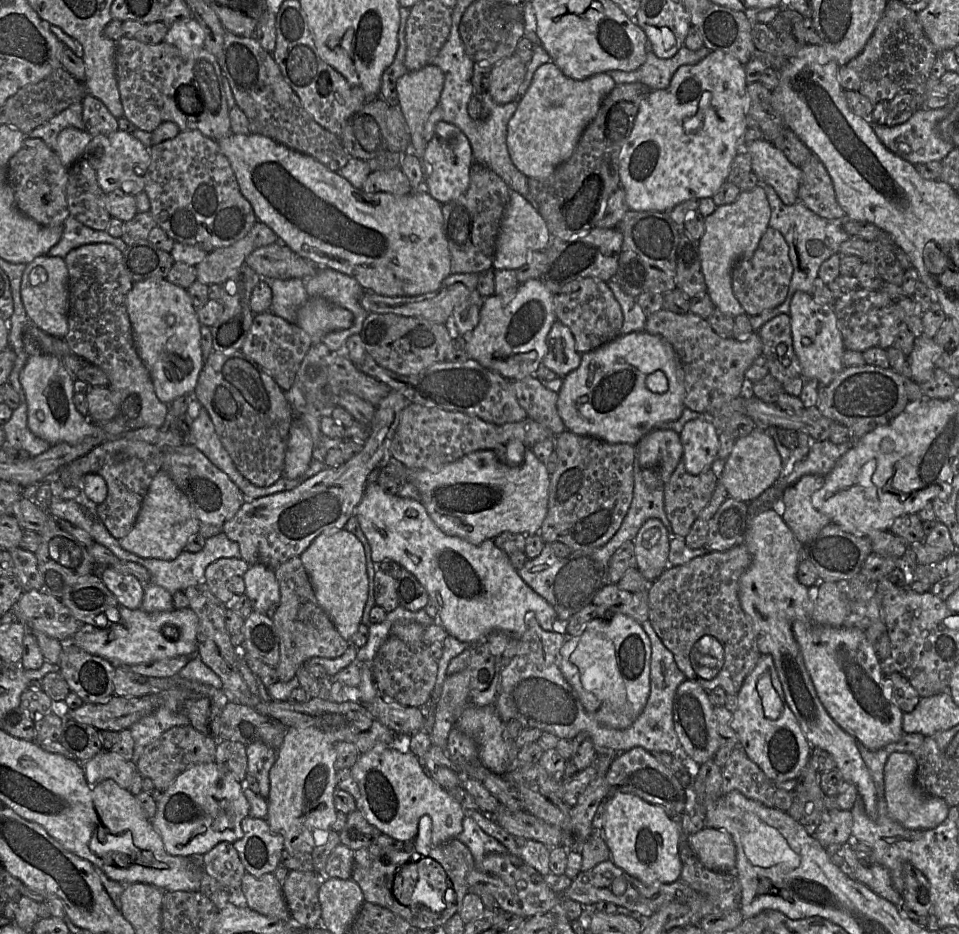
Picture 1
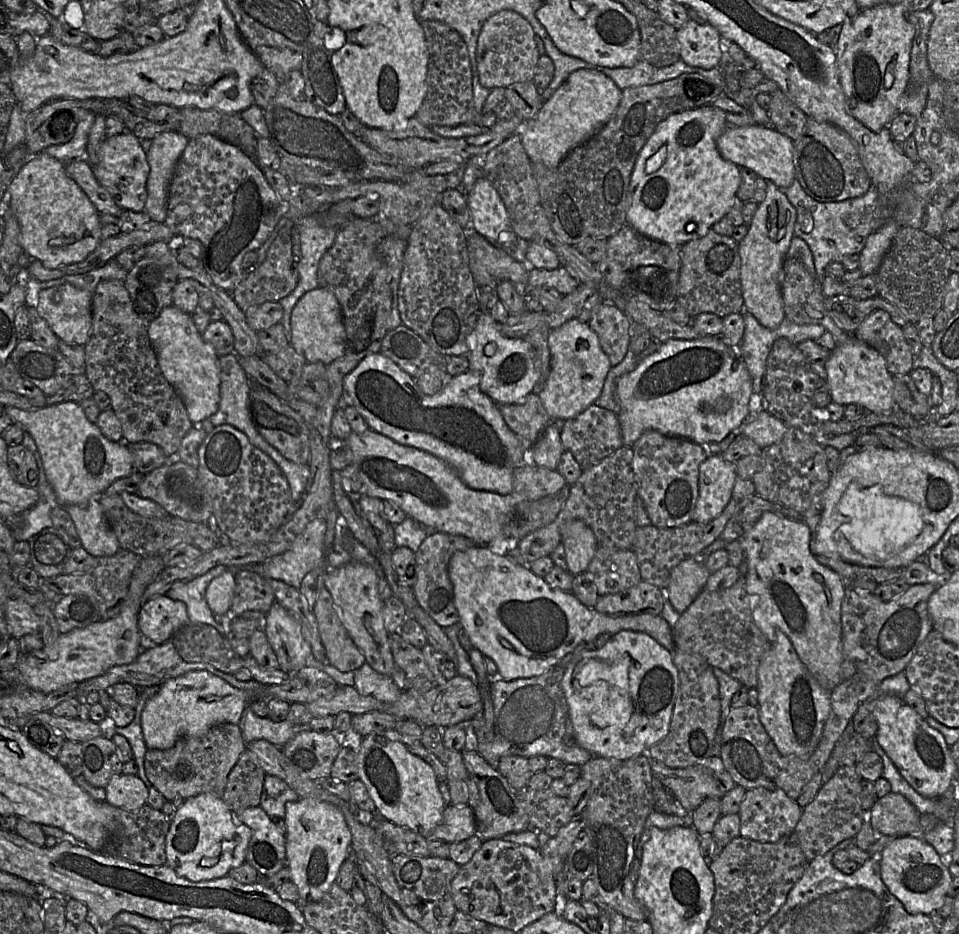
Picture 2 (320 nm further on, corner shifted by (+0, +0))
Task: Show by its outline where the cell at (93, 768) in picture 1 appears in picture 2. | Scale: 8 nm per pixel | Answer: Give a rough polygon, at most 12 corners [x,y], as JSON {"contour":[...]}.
{"contour":[[137,775],[113,777],[105,801],[125,810],[147,804],[149,789]]}

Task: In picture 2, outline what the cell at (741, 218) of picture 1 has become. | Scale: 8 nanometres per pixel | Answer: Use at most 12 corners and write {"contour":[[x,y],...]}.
{"contour":[[772,181],[738,243],[744,310],[785,319],[796,209]]}

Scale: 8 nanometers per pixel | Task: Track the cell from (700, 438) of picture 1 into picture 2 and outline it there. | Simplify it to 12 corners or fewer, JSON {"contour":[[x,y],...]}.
{"contour":[[711,454],[699,467],[693,522],[707,524],[732,499],[735,466]]}

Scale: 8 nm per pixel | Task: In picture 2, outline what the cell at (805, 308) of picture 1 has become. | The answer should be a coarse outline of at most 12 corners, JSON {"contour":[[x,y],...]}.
{"contour":[[852,337],[825,363],[832,403],[897,408],[893,375]]}

